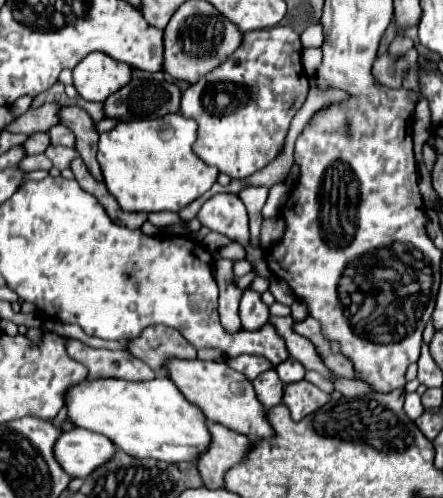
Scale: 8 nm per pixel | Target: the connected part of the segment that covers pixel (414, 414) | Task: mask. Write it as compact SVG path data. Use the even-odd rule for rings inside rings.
M407 393L405 395L405 413L415 421L425 413L425 407L421 403L421 397L417 393Z

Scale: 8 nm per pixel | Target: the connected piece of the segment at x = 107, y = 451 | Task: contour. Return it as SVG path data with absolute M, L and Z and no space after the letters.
M69 429L59 435L59 441L53 445L53 455L65 473L73 477L87 477L91 469L109 461L115 453L115 447L107 437L91 433L87 429Z

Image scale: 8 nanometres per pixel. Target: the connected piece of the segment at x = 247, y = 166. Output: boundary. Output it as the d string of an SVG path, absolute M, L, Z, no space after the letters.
M283 25L243 33L243 43L239 45L239 49L231 57L227 57L223 65L201 77L183 93L181 113L199 123L197 141L193 149L207 165L215 165L221 173L227 173L231 179L245 179L269 165L277 157L287 137L291 119L305 103L309 91L299 51L299 35Z

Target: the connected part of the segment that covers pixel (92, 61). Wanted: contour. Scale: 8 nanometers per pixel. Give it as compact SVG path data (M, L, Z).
M89 53L83 61L79 61L73 69L73 85L85 101L105 101L111 93L119 91L131 79L131 67L117 63L115 59L107 57L105 53Z

